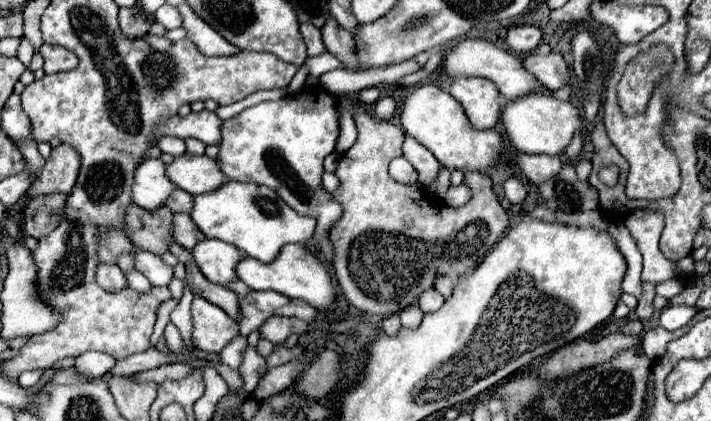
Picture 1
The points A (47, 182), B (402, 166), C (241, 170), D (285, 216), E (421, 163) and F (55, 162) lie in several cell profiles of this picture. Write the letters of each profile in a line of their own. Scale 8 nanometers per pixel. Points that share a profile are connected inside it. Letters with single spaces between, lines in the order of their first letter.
A F
B
C
D
E

